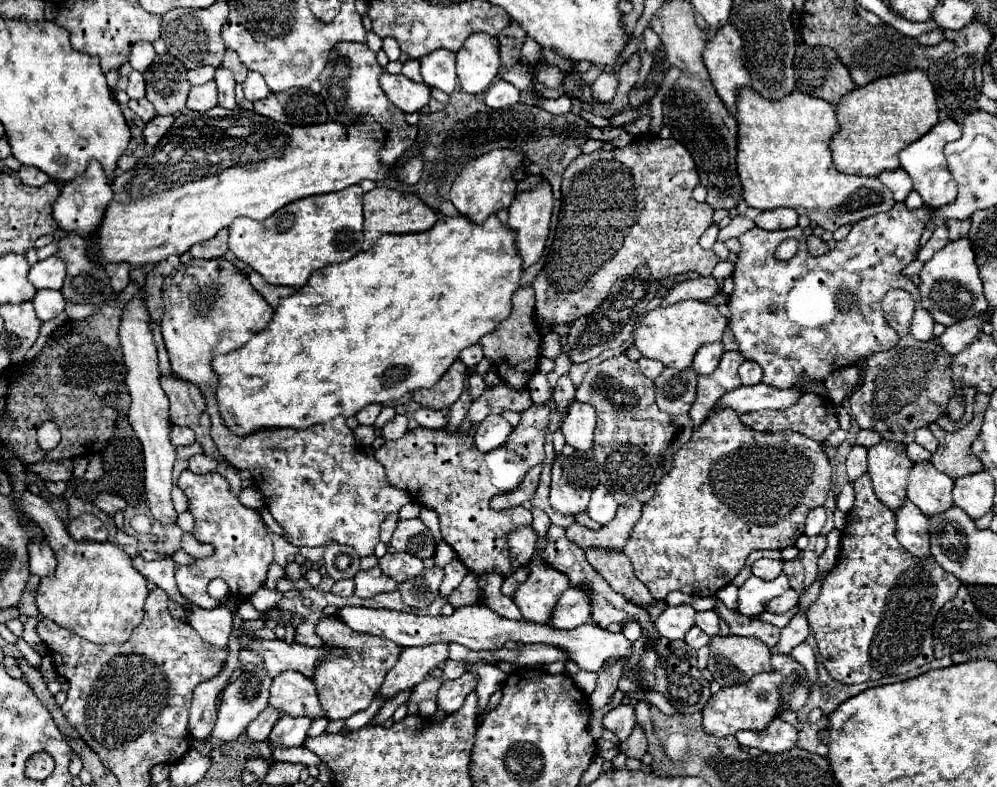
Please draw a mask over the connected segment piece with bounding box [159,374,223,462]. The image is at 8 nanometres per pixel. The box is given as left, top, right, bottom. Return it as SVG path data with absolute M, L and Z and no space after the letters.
M161 374L161 388L165 390L171 408L169 408L169 416L171 422L175 426L189 426L195 436L197 442L205 448L205 452L223 462L223 458L219 456L211 436L209 436L209 428L211 428L211 420L207 414L207 406L205 406L205 398L201 394L201 390L195 384L189 384L187 380L179 380L177 376L171 374Z

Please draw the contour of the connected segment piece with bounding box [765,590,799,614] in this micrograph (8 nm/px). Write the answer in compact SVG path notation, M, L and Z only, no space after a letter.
M787 590L785 594L781 594L779 598L773 598L769 604L767 604L767 612L775 612L775 614L783 614L783 612L787 612L789 608L793 608L795 604L797 604L797 600L799 600L799 596L797 596L797 592L795 590Z

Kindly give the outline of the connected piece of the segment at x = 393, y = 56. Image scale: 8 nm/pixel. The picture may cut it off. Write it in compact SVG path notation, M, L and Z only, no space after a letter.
M385 38L383 40L383 50L385 50L385 54L387 54L389 60L399 60L399 56L401 56L397 40L393 40L393 38Z

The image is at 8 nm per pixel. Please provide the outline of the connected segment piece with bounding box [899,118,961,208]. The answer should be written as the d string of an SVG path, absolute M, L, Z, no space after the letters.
M941 118L925 136L921 136L917 142L913 142L911 146L899 152L901 168L911 176L913 188L921 194L927 208L939 208L943 206L943 202L953 202L957 198L957 184L945 164L943 148L947 142L953 142L959 136L961 136L961 126L955 120Z

